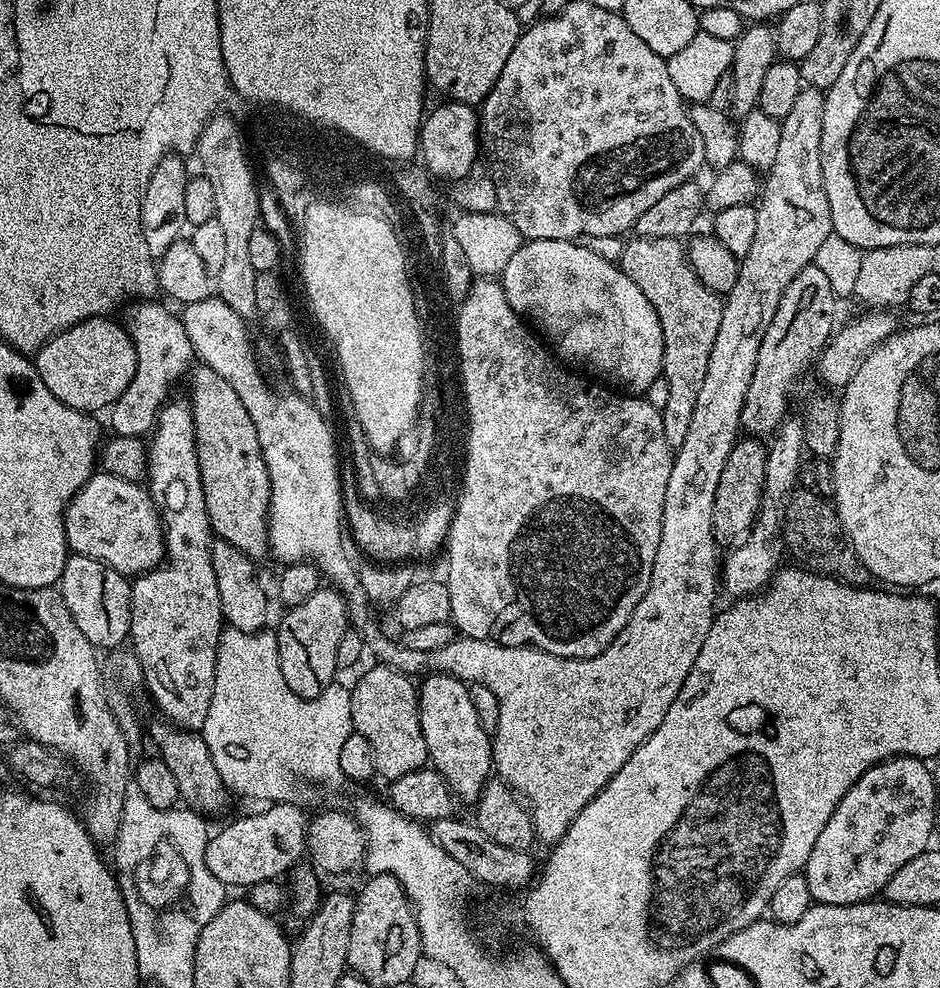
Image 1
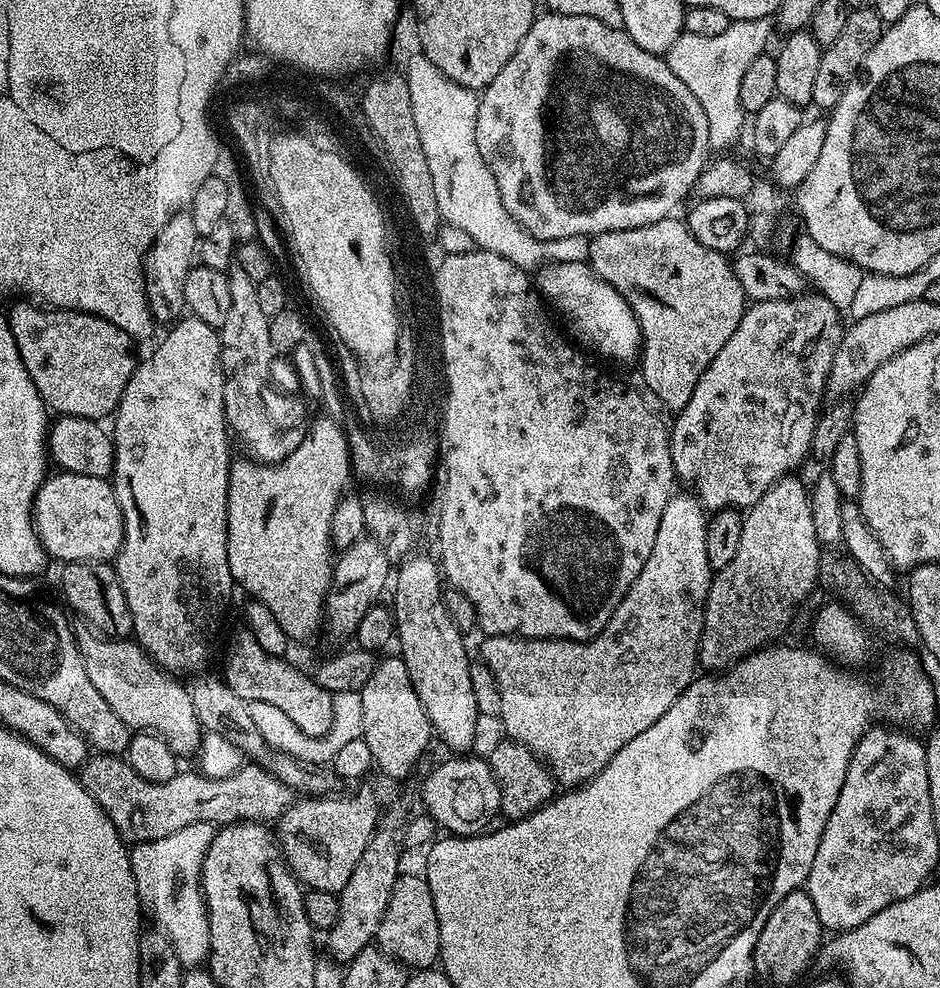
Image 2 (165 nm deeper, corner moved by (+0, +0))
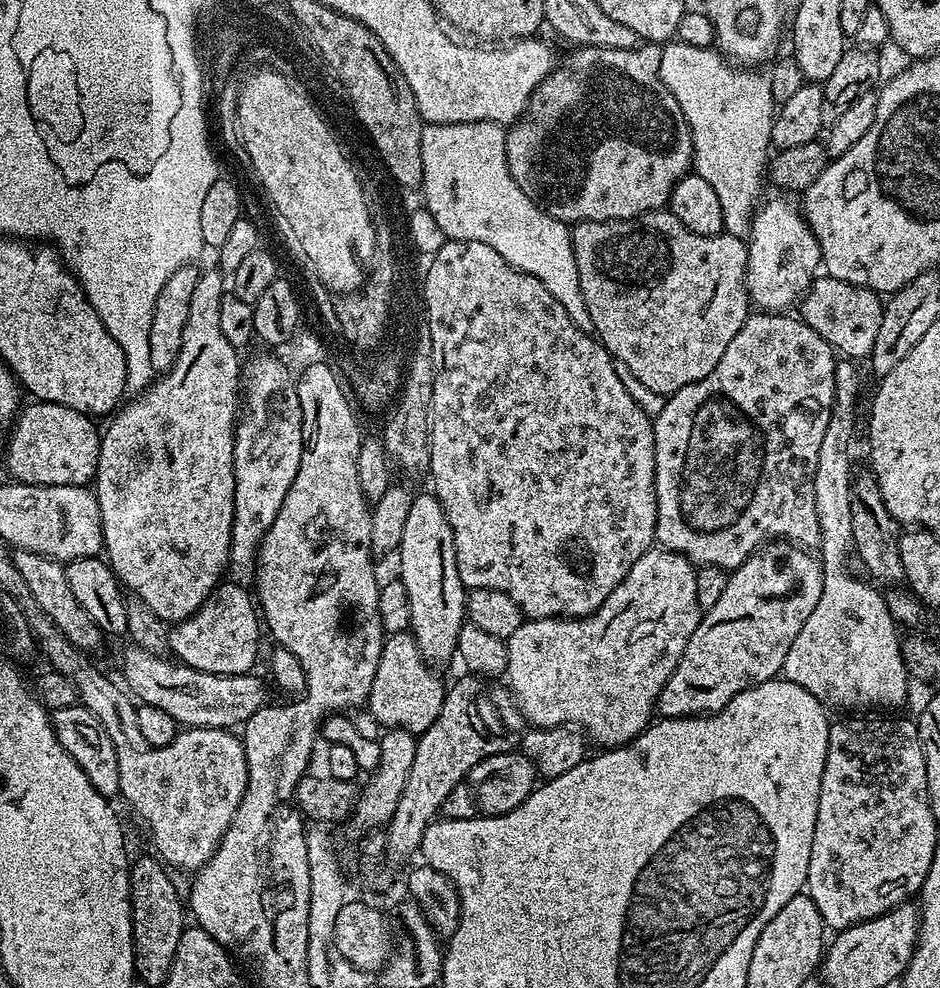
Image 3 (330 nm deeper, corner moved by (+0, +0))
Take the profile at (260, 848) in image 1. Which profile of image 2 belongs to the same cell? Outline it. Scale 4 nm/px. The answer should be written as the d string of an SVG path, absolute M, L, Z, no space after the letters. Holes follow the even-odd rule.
M360 788L356 796L340 795L297 799L278 819L280 850L288 867L301 885L317 892L340 893L378 827L376 796L370 789Z

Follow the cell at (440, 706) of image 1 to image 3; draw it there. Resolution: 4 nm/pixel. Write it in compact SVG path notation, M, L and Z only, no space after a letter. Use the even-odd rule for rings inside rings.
M434 494L413 495L410 514L406 514L406 530L398 549L398 579L406 586L410 598L410 631L420 653L433 666L444 664L457 655L458 634L466 622L466 589L458 574L454 534Z

